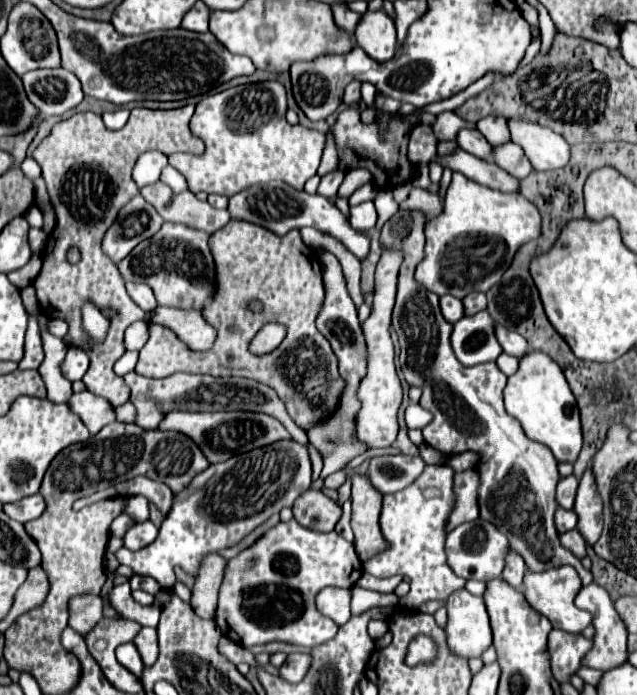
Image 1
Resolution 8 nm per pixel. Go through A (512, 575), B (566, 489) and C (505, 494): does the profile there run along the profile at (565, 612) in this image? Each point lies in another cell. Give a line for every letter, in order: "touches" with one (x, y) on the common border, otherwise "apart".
A: touches (523, 580)
B: apart
C: touches (558, 567)

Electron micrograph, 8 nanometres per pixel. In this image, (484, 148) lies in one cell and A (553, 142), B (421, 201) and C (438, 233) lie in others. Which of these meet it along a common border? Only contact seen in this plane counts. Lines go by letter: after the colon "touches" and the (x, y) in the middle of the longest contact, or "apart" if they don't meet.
A: apart
B: apart
C: apart

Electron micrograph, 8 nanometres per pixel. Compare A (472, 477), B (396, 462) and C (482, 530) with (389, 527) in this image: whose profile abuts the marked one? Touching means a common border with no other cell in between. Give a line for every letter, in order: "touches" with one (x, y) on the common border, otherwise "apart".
A: touches (454, 503)
B: touches (408, 485)
C: touches (448, 563)

